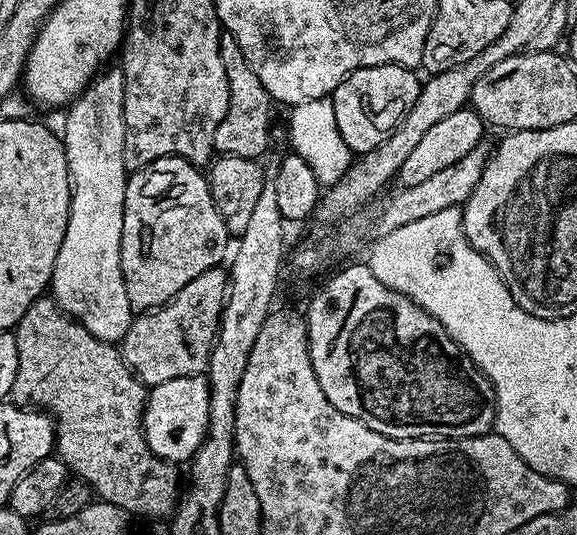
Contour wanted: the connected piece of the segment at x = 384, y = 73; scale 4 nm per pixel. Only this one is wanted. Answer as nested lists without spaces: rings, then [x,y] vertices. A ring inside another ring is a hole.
[[[378,64],[377,66],[365,66],[361,70],[353,70],[353,74],[349,74],[341,82],[341,86],[337,86],[337,90],[332,92],[330,99],[333,102],[333,114],[335,115],[335,121],[337,122],[337,130],[341,130],[341,138],[345,138],[345,146],[349,146],[349,150],[352,154],[362,154],[373,150],[377,146],[381,146],[381,142],[385,142],[388,132],[392,132],[397,125],[401,122],[401,118],[408,110],[413,106],[413,102],[417,102],[417,94],[421,87],[420,77],[415,77],[416,73],[412,69],[401,66],[400,64]]]

